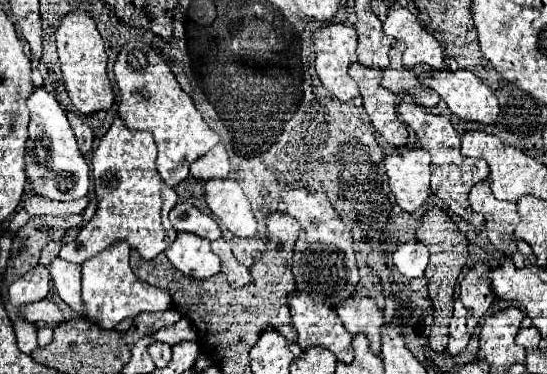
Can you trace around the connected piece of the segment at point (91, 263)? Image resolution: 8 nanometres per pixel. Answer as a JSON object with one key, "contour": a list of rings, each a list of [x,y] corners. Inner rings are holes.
{"contour":[[[115,242],[101,254],[85,260],[83,268],[83,290],[81,300],[85,306],[85,314],[91,322],[101,328],[115,328],[125,318],[135,318],[141,312],[163,312],[171,308],[171,296],[167,290],[149,286],[135,278],[129,268],[129,244]]]}

